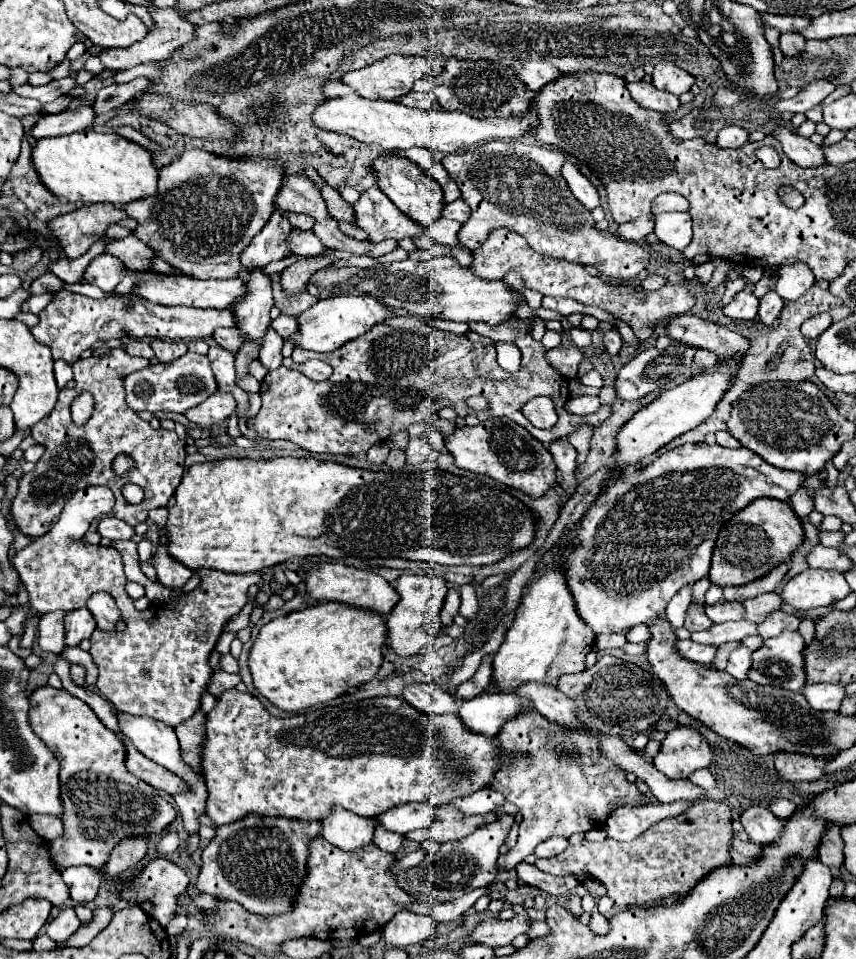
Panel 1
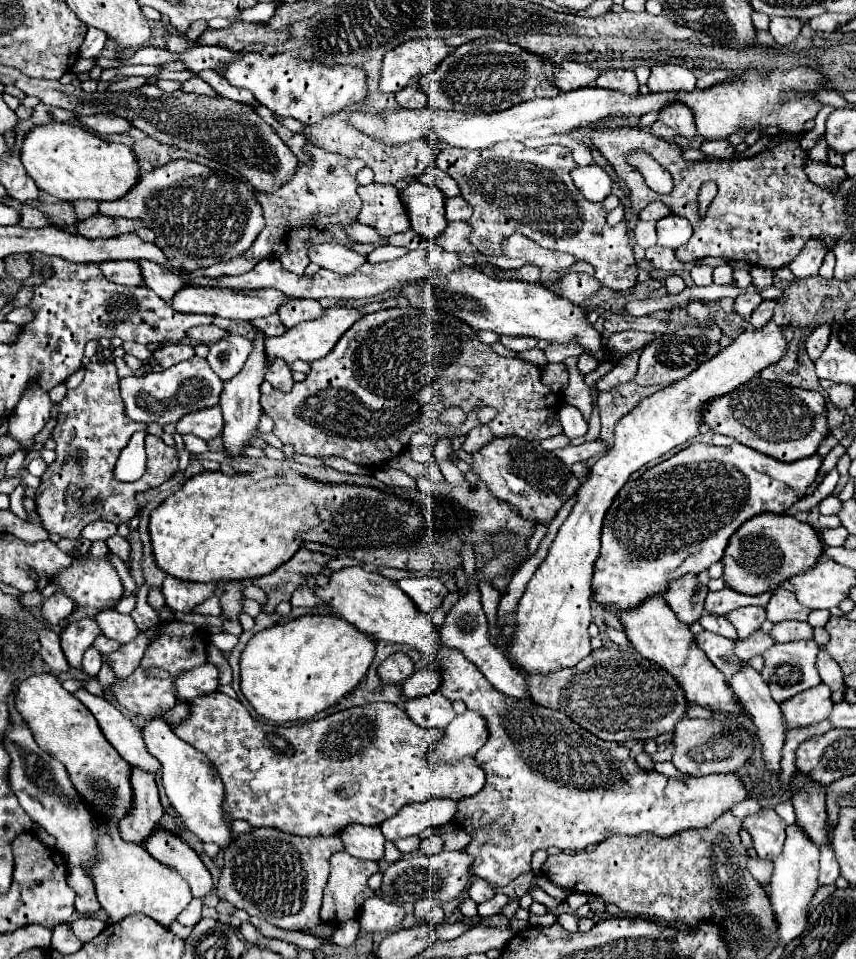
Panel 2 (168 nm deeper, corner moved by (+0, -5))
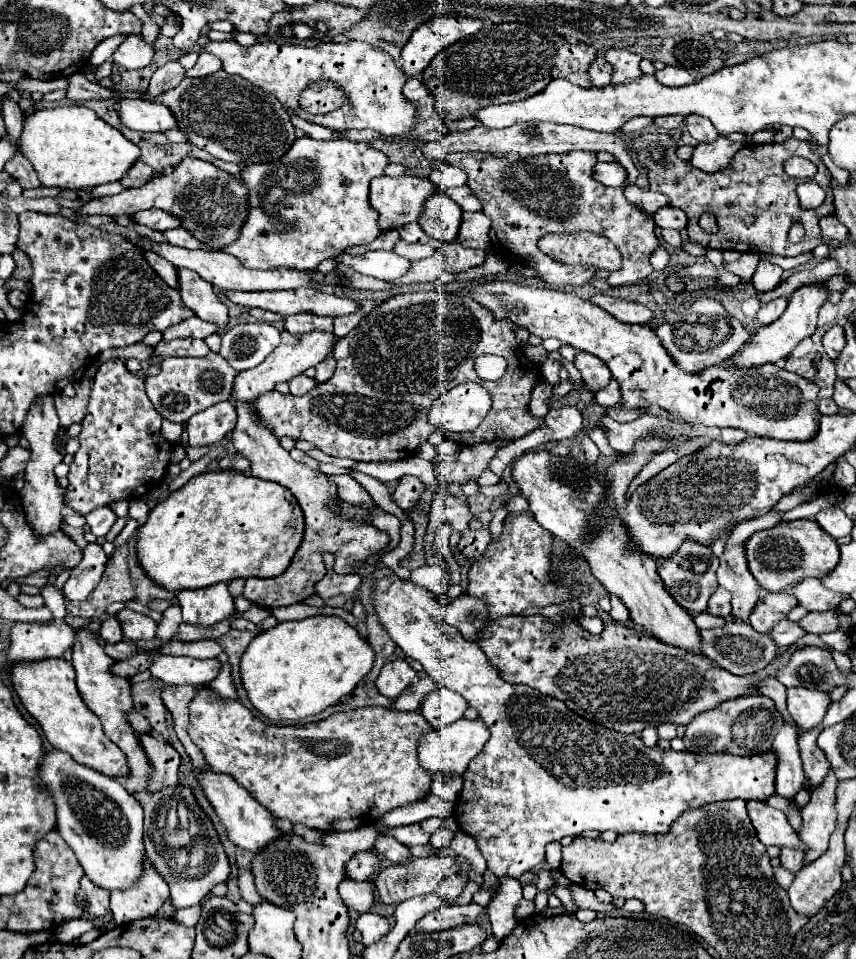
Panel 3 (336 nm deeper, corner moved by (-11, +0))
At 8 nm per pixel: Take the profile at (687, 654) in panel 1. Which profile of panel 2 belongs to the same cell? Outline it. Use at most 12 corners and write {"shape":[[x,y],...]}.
{"shape":[[701,631],[697,645],[729,681],[745,663],[735,641]]}

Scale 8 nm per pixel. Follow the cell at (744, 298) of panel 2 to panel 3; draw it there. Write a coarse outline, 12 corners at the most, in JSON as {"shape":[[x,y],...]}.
{"shape":[[758,262],[752,276],[756,292],[774,290],[782,280],[780,266]]}

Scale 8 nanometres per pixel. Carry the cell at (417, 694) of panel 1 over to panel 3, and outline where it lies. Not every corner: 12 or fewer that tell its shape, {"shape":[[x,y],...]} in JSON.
{"shape":[[438,686],[420,706],[434,728],[460,720],[468,704]]}

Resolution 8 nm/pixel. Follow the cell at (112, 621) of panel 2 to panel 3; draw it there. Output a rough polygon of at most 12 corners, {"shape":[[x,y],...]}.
{"shape":[[124,608],[116,614],[130,640],[156,636],[158,624],[142,612]]}

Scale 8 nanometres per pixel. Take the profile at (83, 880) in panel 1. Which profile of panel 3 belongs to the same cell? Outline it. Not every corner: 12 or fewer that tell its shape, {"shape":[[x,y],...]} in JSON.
{"shape":[[86,876],[76,894],[78,906],[90,916],[106,916],[108,890]]}

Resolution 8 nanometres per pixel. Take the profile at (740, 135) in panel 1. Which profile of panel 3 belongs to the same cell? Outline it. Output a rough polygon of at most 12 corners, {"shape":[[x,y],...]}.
{"shape":[[726,136],[698,144],[690,164],[704,172],[728,166],[744,146]]}

